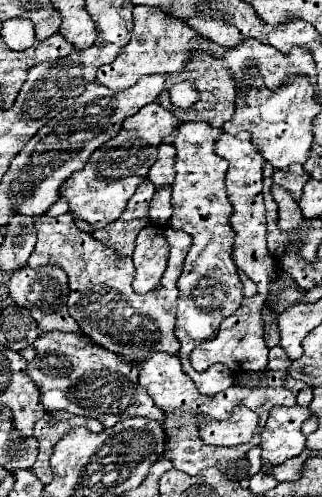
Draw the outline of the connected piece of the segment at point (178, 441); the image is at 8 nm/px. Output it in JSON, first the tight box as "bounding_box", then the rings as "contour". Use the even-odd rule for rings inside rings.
{"bounding_box":[135,353,297,475],"contour":[[[155,353],[153,357],[149,357],[149,361],[135,361],[135,363],[139,365],[139,385],[143,385],[143,389],[147,389],[147,393],[159,405],[159,409],[163,409],[163,413],[167,413],[167,421],[161,423],[163,431],[165,431],[165,453],[163,455],[173,463],[175,469],[179,469],[187,475],[197,475],[211,465],[229,465],[231,461],[245,457],[251,447],[259,445],[260,433],[269,417],[269,411],[275,405],[289,405],[289,407],[297,405],[293,391],[283,389],[283,387],[277,387],[277,389],[275,387],[265,387],[265,389],[229,387],[223,393],[217,393],[215,397],[205,397],[195,389],[195,383],[181,371],[181,361],[177,355]],[[237,405],[243,405],[243,407],[255,411],[261,417],[261,423],[259,423],[259,429],[253,441],[249,441],[247,445],[239,445],[239,447],[215,447],[215,445],[207,445],[205,441],[201,441],[199,417],[225,421],[227,417],[231,417],[231,413],[235,411]]]}

